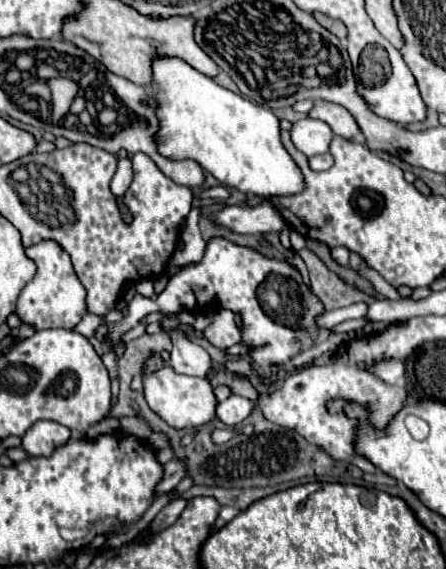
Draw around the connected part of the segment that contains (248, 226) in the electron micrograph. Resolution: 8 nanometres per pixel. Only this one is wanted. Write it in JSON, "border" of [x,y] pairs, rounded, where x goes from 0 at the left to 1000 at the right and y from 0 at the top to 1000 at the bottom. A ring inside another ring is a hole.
{"border":[[[585,353],[576,364],[504,364],[478,381],[478,392],[522,409],[567,413],[630,406],[643,395],[608,353]]]}

